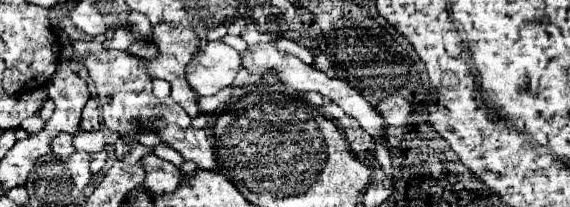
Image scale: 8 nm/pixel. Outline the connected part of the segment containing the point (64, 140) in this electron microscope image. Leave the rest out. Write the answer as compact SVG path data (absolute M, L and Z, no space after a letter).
M57 134L57 138L53 138L51 142L51 150L57 154L57 156L69 156L75 152L73 144L71 144L71 138L69 134Z

